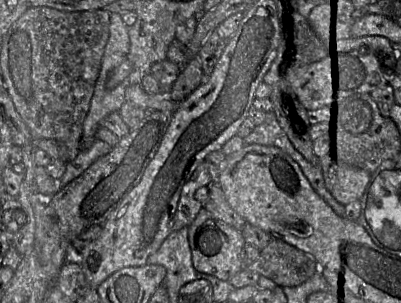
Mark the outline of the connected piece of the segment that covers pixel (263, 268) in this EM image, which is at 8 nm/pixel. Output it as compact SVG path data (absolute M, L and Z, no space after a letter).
M272 238L248 270L267 277L279 287L299 286L318 272L318 264L305 252Z

